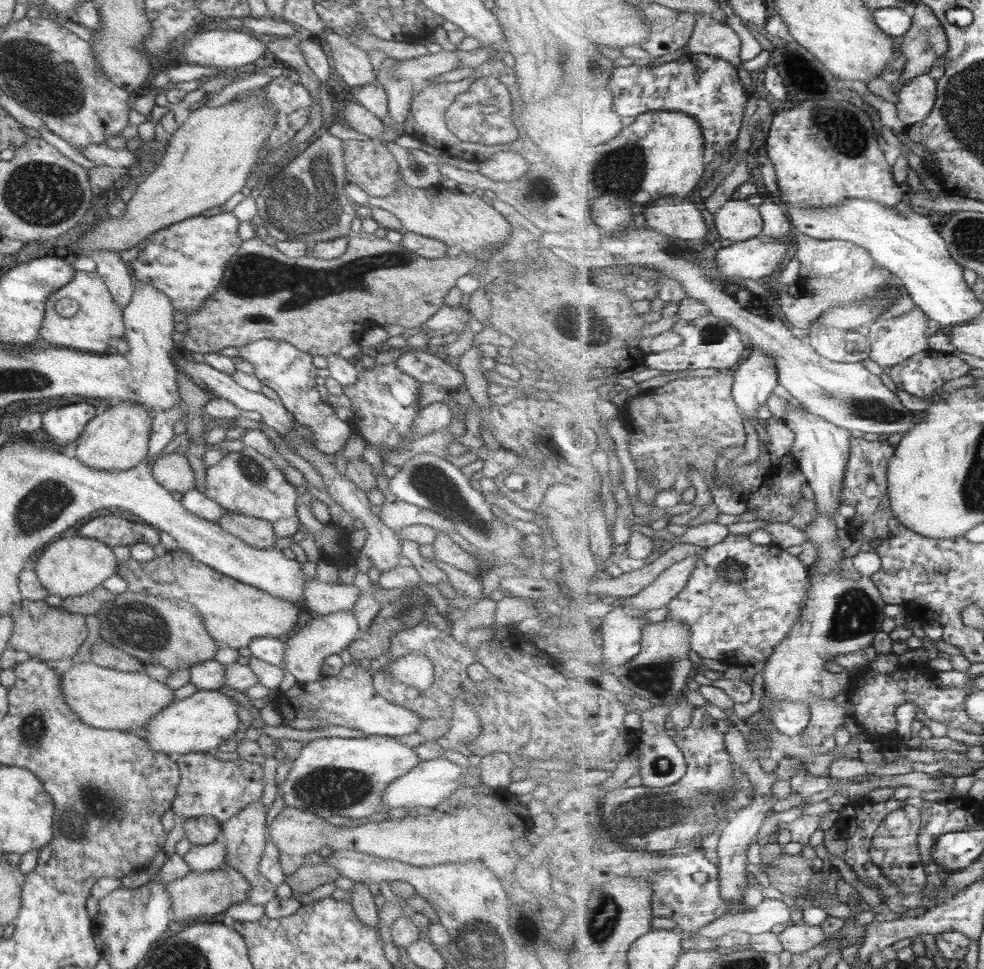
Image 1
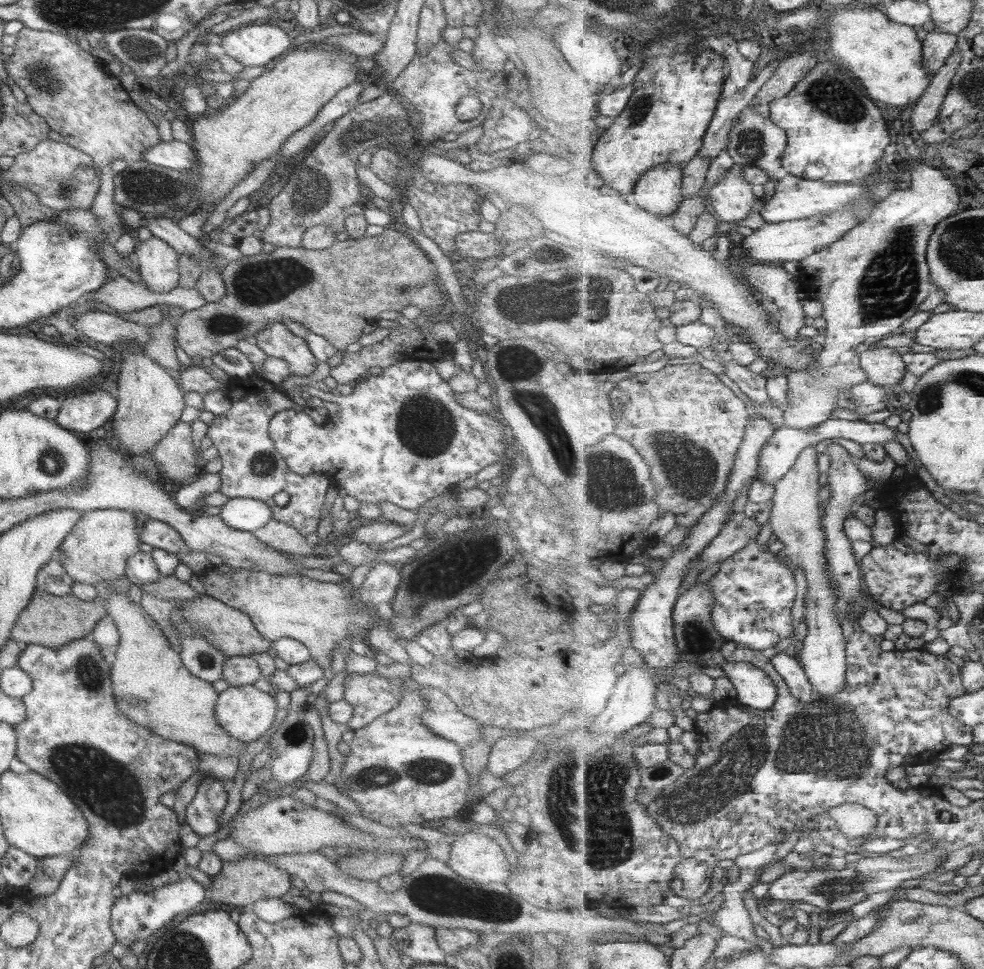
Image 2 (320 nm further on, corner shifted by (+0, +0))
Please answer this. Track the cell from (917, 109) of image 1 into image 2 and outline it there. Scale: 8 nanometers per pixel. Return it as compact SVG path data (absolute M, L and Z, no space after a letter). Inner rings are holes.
M932 30L923 40L923 60L930 77L945 66L951 54L954 54L958 46L958 34L949 34L945 31Z

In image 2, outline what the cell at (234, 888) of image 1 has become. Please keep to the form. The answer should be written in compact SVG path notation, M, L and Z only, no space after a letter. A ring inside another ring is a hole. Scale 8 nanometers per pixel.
M245 855L236 858L234 861L225 861L221 865L221 870L211 878L211 885L205 890L206 899L220 904L232 904L247 908L255 900L264 898L280 898L281 895L288 893L291 880L287 872L273 866L263 857Z

